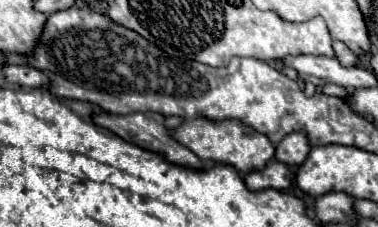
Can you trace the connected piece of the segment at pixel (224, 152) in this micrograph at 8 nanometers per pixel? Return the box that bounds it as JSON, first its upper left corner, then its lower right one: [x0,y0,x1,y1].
[174,117,276,173]

